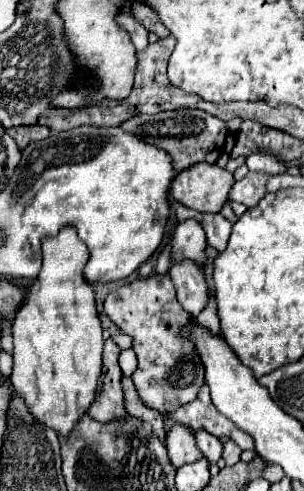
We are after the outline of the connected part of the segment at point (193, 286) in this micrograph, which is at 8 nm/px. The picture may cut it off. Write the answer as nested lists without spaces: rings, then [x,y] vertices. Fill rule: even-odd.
[[[189,261],[185,263],[171,263],[169,275],[177,289],[177,299],[185,311],[191,315],[199,315],[209,303],[209,283],[205,281],[203,273]]]

